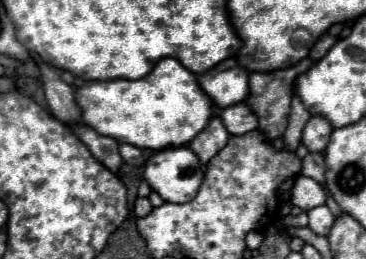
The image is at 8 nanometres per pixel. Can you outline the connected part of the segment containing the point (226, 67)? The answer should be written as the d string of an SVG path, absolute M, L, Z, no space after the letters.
M229 58L211 68L211 72L199 76L199 84L219 108L227 108L247 98L249 72L237 62L237 58Z

